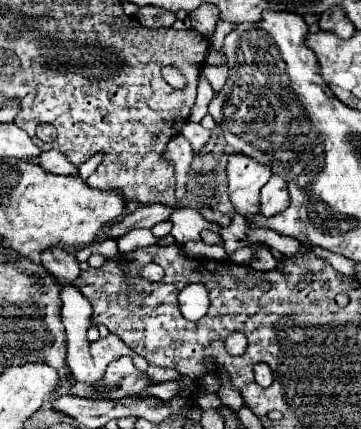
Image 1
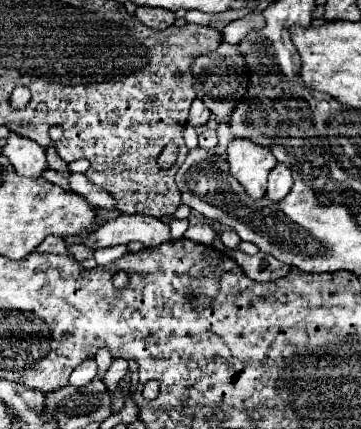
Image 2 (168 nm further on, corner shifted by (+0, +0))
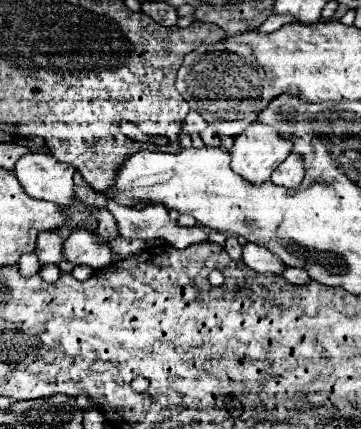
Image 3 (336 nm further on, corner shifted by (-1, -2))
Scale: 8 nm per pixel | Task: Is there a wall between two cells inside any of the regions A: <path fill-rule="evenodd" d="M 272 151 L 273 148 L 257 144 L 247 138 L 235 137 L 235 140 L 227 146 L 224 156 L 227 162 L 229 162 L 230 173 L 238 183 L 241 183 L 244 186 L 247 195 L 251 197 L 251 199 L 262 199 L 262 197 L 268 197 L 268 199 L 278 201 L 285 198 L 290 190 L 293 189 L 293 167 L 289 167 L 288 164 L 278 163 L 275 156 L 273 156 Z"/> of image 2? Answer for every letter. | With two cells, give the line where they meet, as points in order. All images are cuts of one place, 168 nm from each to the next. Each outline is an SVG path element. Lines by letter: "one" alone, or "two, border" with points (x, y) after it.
A: two, border (277, 162), (267, 174), (266, 196)

